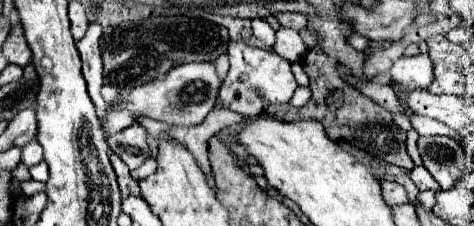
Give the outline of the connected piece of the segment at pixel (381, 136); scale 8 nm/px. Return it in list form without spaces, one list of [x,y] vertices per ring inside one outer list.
[[[307,51],[299,63],[311,79],[313,95],[311,95],[309,103],[305,107],[297,109],[293,105],[272,105],[264,102],[266,112],[277,119],[283,119],[283,121],[315,119],[315,121],[323,123],[329,139],[345,141],[357,149],[369,151],[371,155],[377,155],[379,159],[391,163],[391,165],[397,165],[397,167],[403,167],[409,171],[413,169],[413,161],[405,149],[405,135],[407,133],[393,123],[393,115],[387,109],[379,107],[369,97],[359,93],[347,79],[341,77],[337,65],[333,65],[333,61],[329,61],[329,57],[325,57],[323,53]]]

